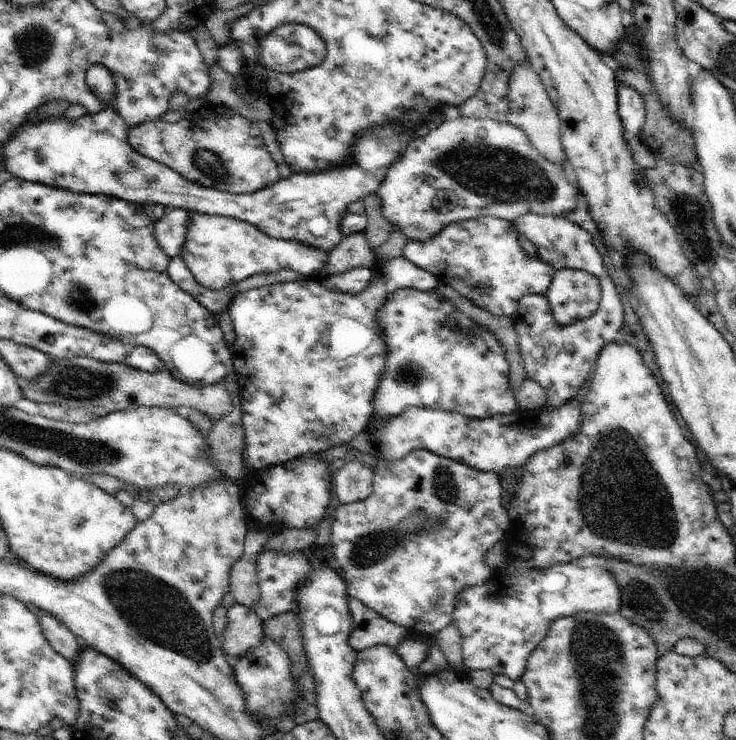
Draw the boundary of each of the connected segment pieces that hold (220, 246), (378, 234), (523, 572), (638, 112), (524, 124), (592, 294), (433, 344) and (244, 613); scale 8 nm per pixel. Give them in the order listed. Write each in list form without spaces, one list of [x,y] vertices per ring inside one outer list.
[[[190,211],[188,234],[179,254],[186,262],[188,270],[196,280],[210,290],[222,290],[230,284],[238,284],[245,278],[262,272],[278,272],[290,268],[306,278],[324,282],[328,272],[324,270],[328,264],[328,253],[308,248],[306,244],[298,244],[294,240],[278,240],[266,236],[258,227],[223,216],[208,216]]]
[[[376,193],[368,195],[362,200],[364,206],[366,206],[364,234],[366,234],[366,240],[368,240],[368,246],[374,250],[389,240],[395,228],[382,216],[380,198]]]
[[[508,559],[504,569],[496,571],[499,581],[464,588],[456,596],[456,608],[452,612],[451,623],[462,634],[462,656],[466,672],[470,670],[490,670],[493,674],[505,674],[514,682],[521,680],[526,672],[530,654],[549,634],[550,626],[558,618],[566,618],[580,611],[616,614],[620,612],[622,594],[614,574],[604,566],[590,567],[575,562],[552,564],[546,570],[534,570],[526,560],[512,562]]]
[[[626,84],[618,86],[617,92],[618,114],[622,120],[624,136],[626,136],[626,140],[632,136],[638,137],[647,122],[647,111],[642,94],[632,86],[626,86]]]
[[[516,64],[510,82],[508,82],[508,94],[506,98],[509,102],[508,116],[506,121],[516,128],[520,128],[530,144],[550,162],[560,164],[564,162],[564,150],[560,146],[560,118],[556,114],[556,106],[550,102],[544,84],[540,80],[538,73],[533,70],[530,64]]]
[[[559,270],[548,289],[550,312],[560,326],[590,318],[600,306],[601,284],[583,270]]]
[[[436,289],[396,290],[379,309],[378,324],[382,328],[382,338],[388,346],[388,358],[384,366],[384,378],[380,380],[374,396],[374,415],[367,426],[370,431],[380,430],[392,418],[404,414],[412,407],[454,411],[477,419],[510,414],[519,409],[516,394],[510,388],[508,380],[510,368],[505,358],[505,348],[493,333],[469,319]]]
[[[236,603],[232,608],[227,608],[226,618],[228,624],[220,637],[225,654],[244,656],[252,648],[262,646],[262,640],[266,638],[264,622],[258,618],[254,610]]]

